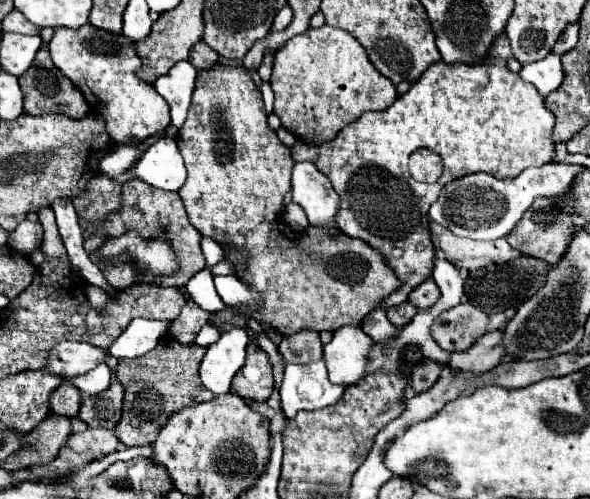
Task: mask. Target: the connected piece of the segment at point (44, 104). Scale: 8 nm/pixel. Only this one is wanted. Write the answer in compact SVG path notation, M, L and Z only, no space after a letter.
M42 47L36 53L32 67L18 79L20 89L24 93L24 113L26 115L46 115L46 113L62 113L72 119L84 119L90 111L84 95L56 69L48 55L48 47Z

